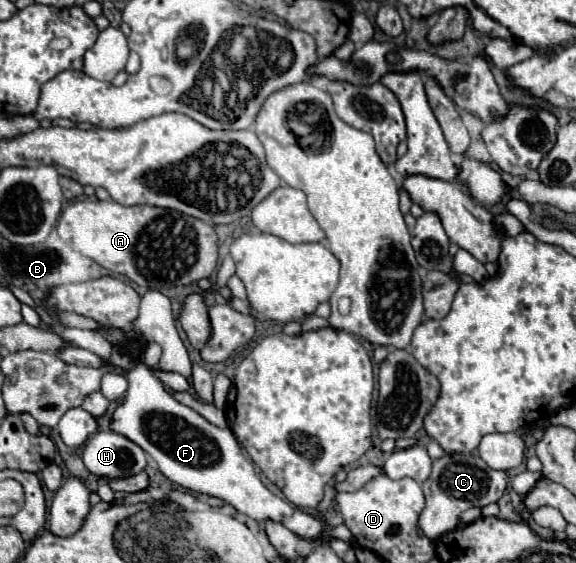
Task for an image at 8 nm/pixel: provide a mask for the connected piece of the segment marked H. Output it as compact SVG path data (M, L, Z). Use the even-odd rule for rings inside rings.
M97 431L85 443L83 461L95 477L119 479L141 473L147 455L139 445L115 431Z

